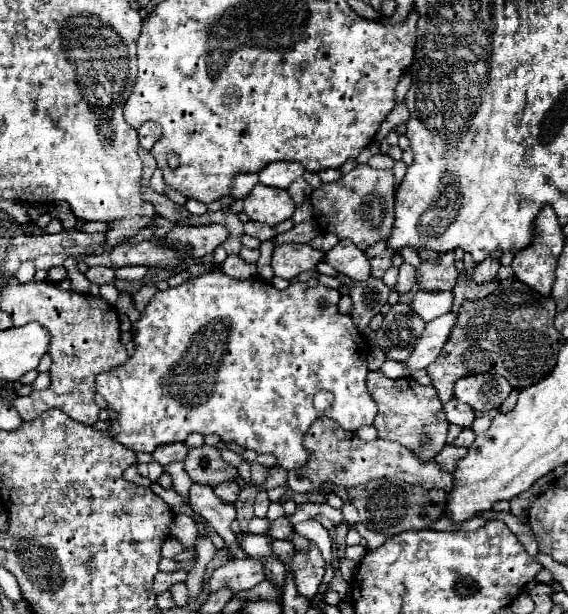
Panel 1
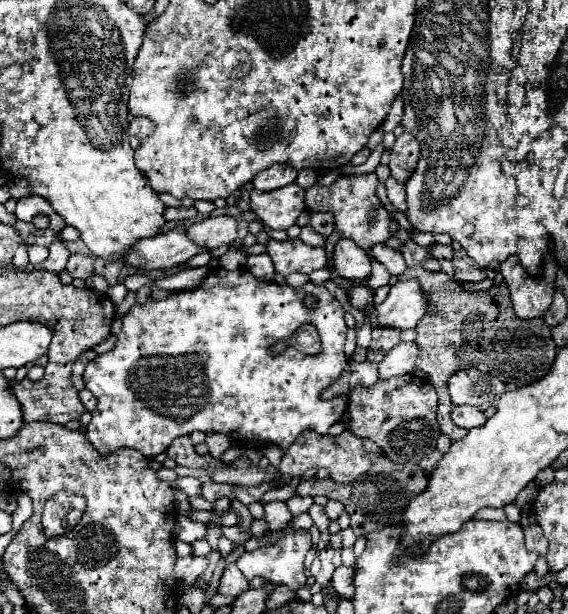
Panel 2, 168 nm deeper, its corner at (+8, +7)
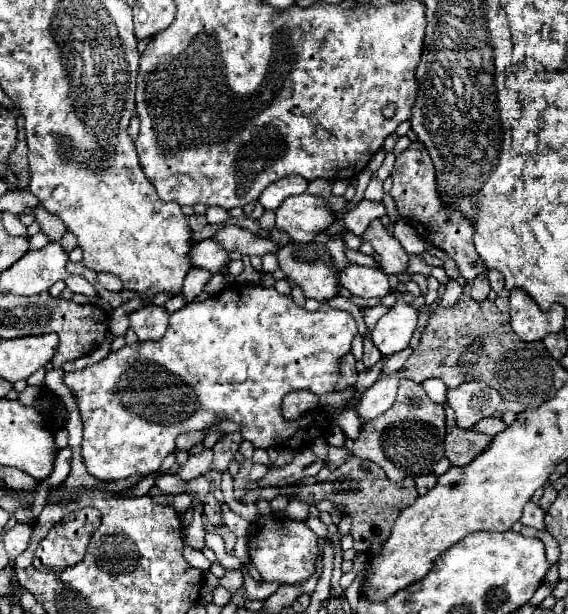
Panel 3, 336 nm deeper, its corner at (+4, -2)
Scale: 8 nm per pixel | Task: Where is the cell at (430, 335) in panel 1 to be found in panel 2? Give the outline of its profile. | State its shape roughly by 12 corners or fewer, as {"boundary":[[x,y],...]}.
{"boundary":[[398,343],[378,363],[380,379],[412,373],[420,347]]}

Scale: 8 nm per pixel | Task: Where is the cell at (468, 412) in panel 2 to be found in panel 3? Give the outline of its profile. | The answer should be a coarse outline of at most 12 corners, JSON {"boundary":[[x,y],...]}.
{"boundary":[[486,418],[474,426],[476,432],[496,436],[506,424],[502,418]]}

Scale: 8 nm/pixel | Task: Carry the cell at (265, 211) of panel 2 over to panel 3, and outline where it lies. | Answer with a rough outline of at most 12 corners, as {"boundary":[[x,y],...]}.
{"boundary":[[292,196],[276,210],[276,228],[312,242],[336,212],[320,196]]}

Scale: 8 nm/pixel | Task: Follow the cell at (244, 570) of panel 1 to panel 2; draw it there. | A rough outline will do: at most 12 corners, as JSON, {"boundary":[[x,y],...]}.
{"boundary":[[288,529],[276,545],[242,553],[238,569],[288,585],[306,585],[312,535]]}

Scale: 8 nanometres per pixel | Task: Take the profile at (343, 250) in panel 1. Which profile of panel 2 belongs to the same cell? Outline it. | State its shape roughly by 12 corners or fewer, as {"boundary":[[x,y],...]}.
{"boundary":[[342,237],[332,253],[344,279],[370,275],[368,255]]}

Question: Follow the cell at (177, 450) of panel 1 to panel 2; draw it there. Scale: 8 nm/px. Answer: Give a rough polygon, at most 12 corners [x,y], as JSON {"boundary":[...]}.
{"boundary":[[188,435],[178,437],[166,451],[184,467],[222,465],[220,459],[200,457]]}

